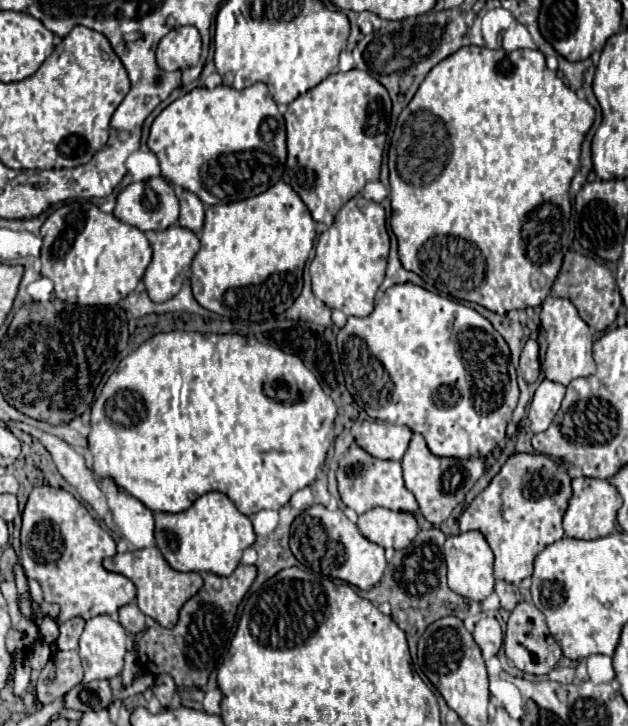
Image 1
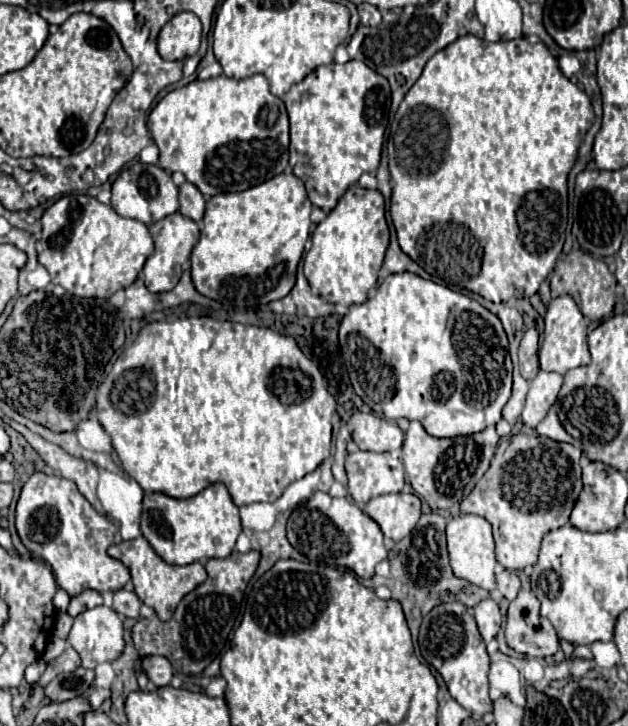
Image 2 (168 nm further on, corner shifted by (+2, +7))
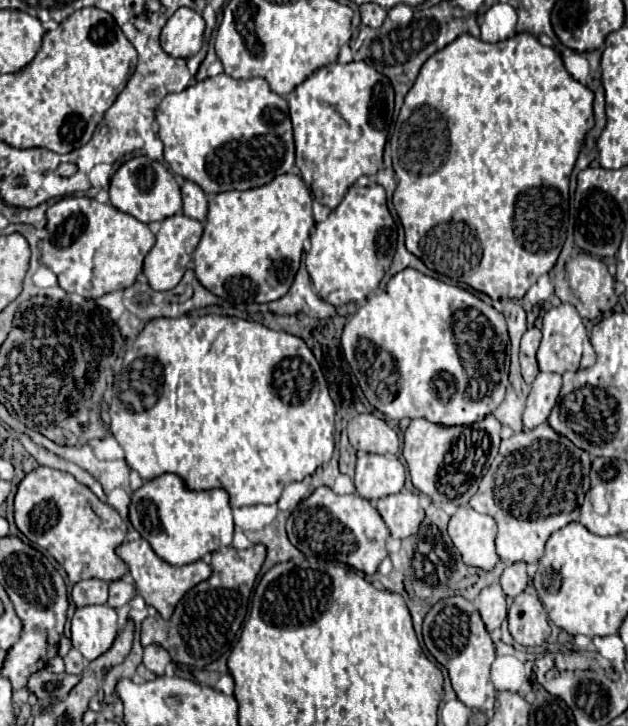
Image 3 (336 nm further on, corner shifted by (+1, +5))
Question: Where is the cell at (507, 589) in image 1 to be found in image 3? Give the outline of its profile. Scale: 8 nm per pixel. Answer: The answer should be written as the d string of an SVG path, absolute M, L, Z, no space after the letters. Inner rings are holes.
M513 563L507 565L505 571L501 573L501 587L507 597L517 597L523 593L527 587L527 573L525 573L525 563Z

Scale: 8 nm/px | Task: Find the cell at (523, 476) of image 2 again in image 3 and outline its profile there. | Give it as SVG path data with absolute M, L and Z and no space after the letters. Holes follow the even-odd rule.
M547 423L525 433L515 433L501 443L497 457L479 483L479 491L469 501L475 511L491 515L497 521L499 533L495 545L499 559L505 563L539 563L549 535L577 521L587 491L585 457L579 447L555 433Z

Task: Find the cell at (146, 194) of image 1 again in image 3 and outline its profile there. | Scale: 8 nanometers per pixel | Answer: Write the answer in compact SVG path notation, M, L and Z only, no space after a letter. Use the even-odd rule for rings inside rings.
M145 155L133 157L119 167L119 171L111 177L109 197L115 209L135 217L141 223L163 221L181 209L181 193L179 193L179 185L175 183L175 177L169 173L165 165L155 161L155 179L153 179L153 161Z

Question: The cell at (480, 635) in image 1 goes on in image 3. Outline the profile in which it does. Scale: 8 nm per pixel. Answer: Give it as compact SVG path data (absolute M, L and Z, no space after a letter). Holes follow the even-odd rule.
M489 585L485 587L477 599L473 601L473 605L477 607L477 611L481 613L481 619L487 627L487 631L495 631L501 627L501 623L507 619L507 603L505 603L505 595L503 589L499 585Z

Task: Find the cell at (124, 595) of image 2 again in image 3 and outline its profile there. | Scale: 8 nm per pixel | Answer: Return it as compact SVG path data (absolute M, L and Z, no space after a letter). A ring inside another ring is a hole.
M113 581L109 583L109 601L107 605L117 609L117 607L125 607L133 597L137 595L133 585L127 585L125 581Z

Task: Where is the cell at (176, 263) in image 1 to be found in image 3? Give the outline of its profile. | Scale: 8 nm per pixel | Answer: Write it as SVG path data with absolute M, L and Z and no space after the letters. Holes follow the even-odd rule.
M175 213L171 217L167 217L165 221L161 221L157 241L155 241L153 249L147 253L145 267L143 267L143 273L145 273L151 289L169 291L171 287L175 287L181 281L189 261L193 259L193 251L201 239L201 235L203 235L203 225L183 213Z

